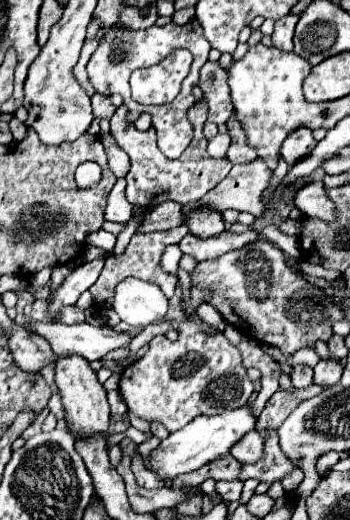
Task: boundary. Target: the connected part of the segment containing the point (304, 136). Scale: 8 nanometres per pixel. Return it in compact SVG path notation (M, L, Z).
M300 128L284 140L282 158L286 160L288 166L294 166L296 162L300 162L300 158L304 158L304 154L308 154L308 150L314 150L314 146L316 146L316 140L312 136L312 130Z

